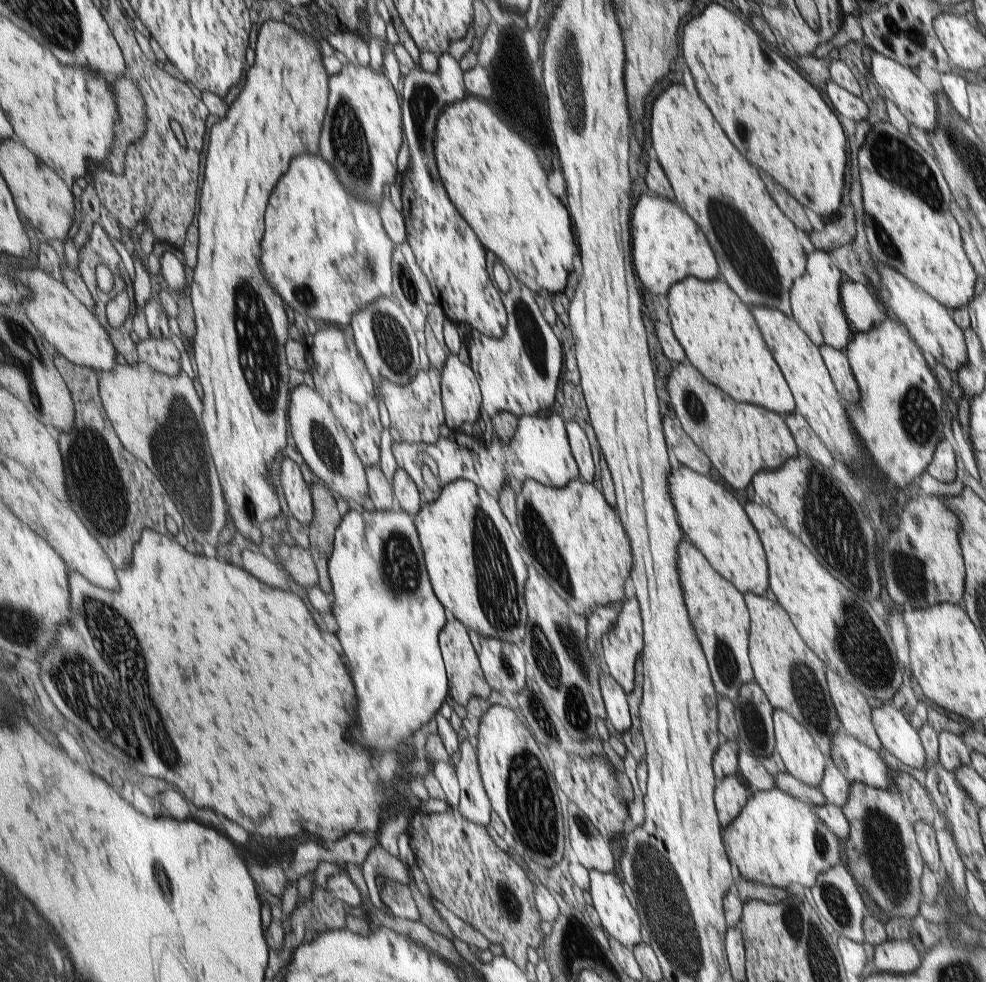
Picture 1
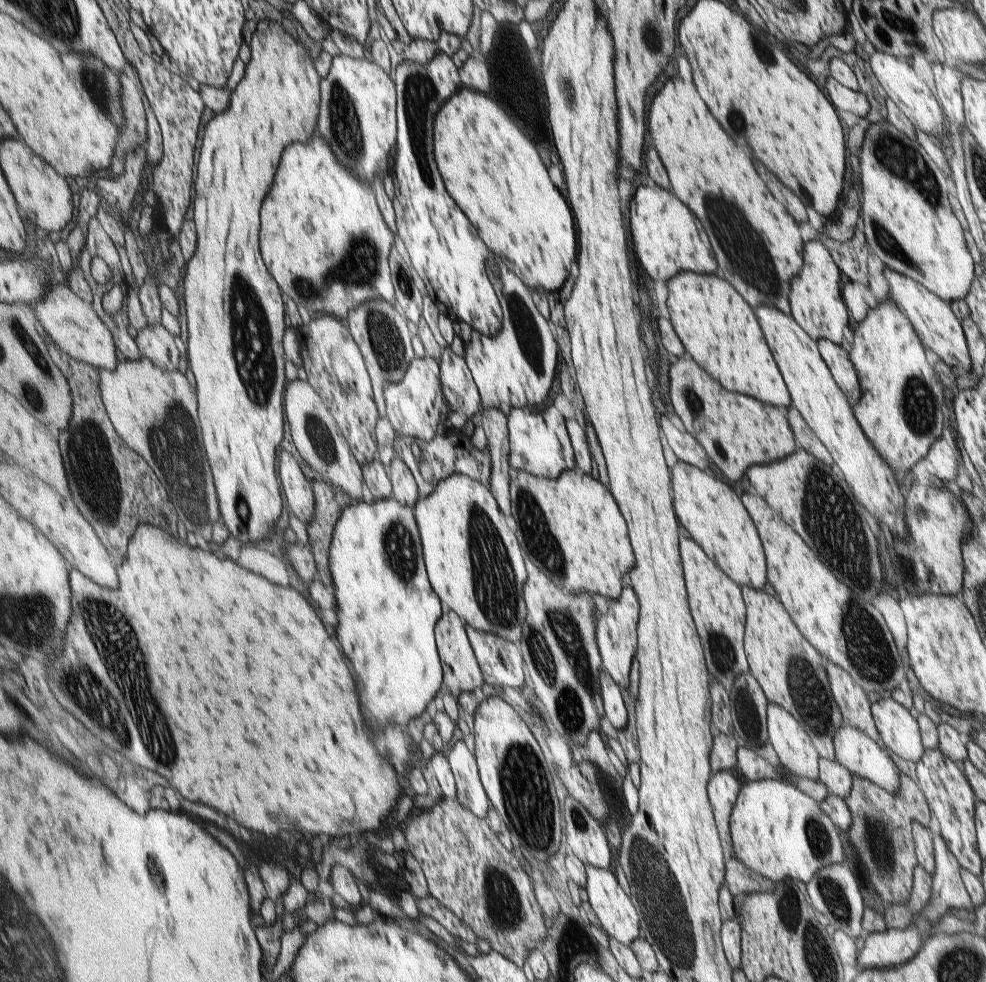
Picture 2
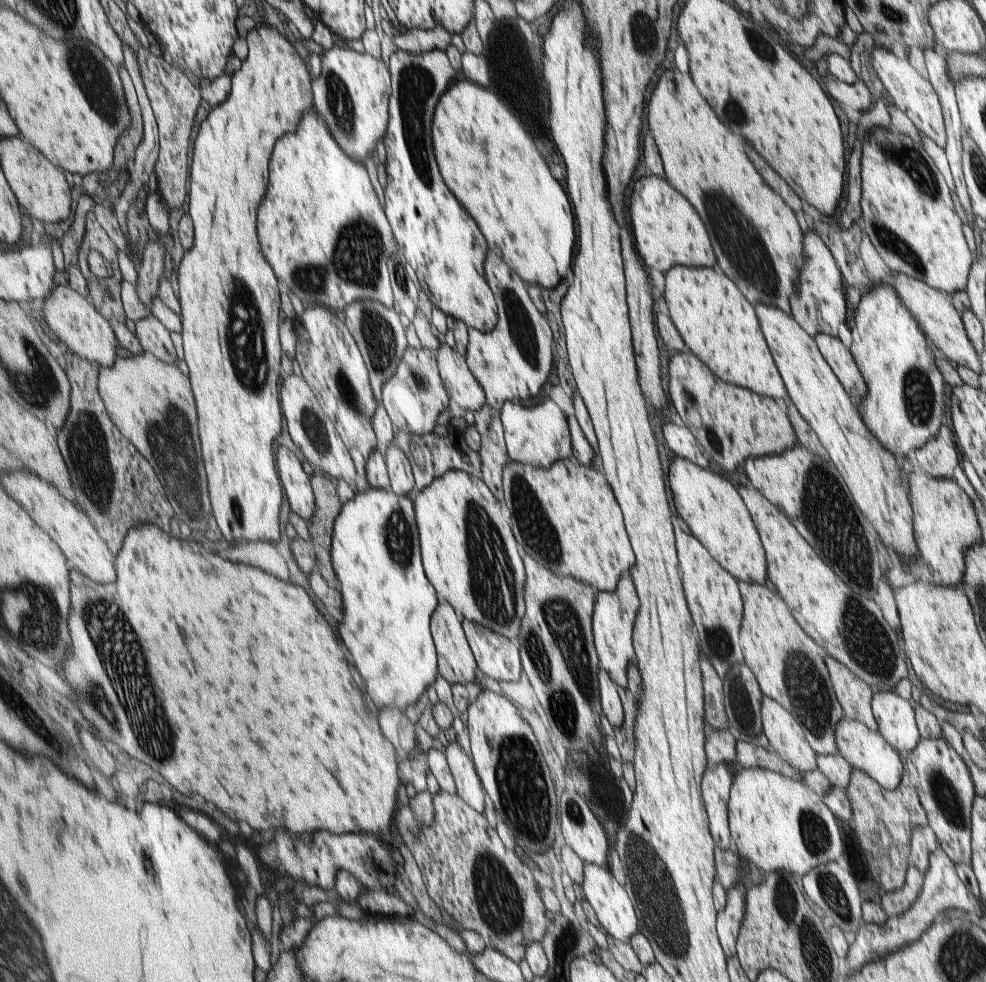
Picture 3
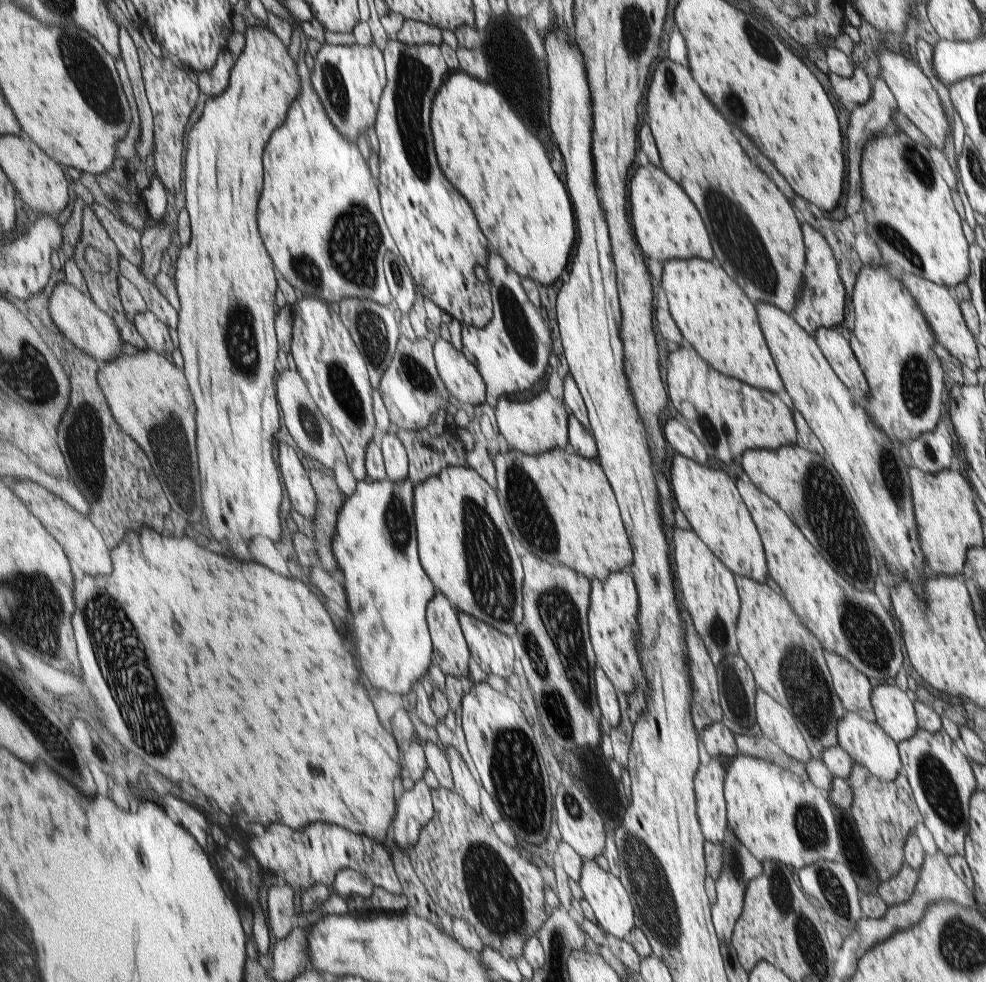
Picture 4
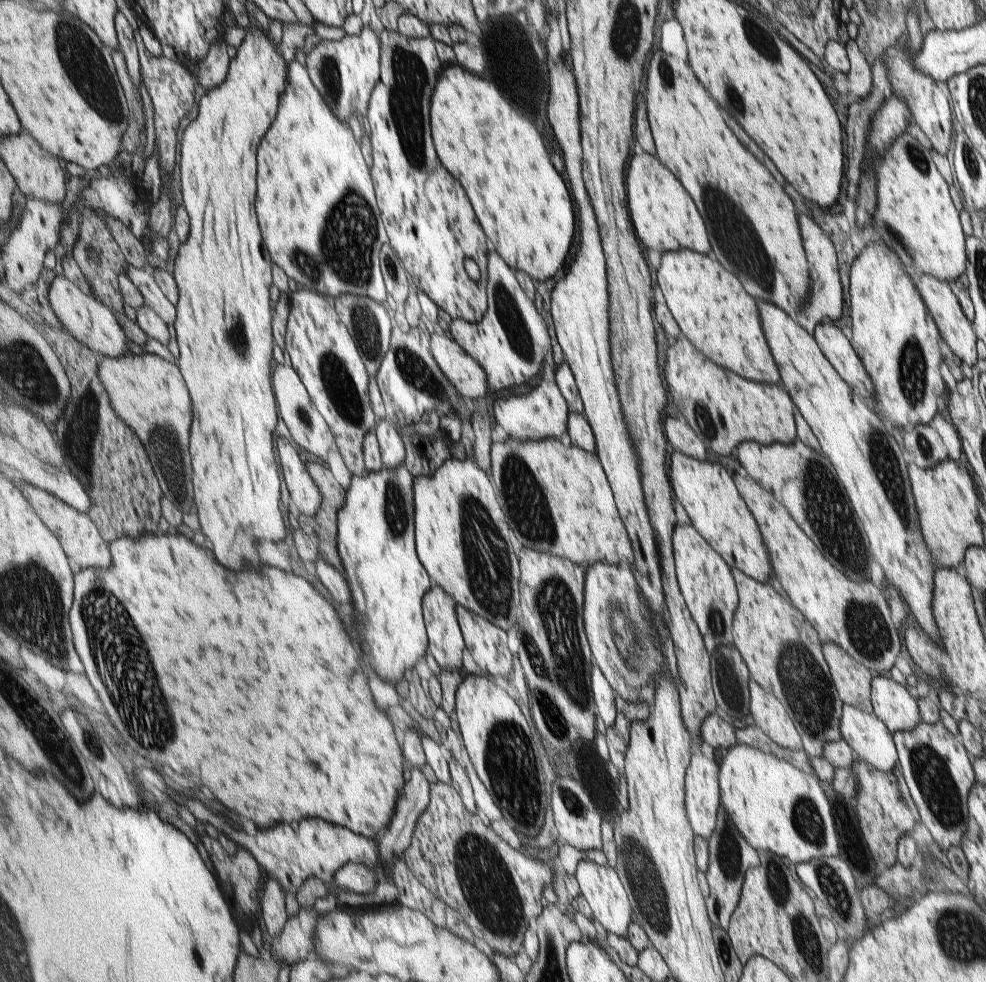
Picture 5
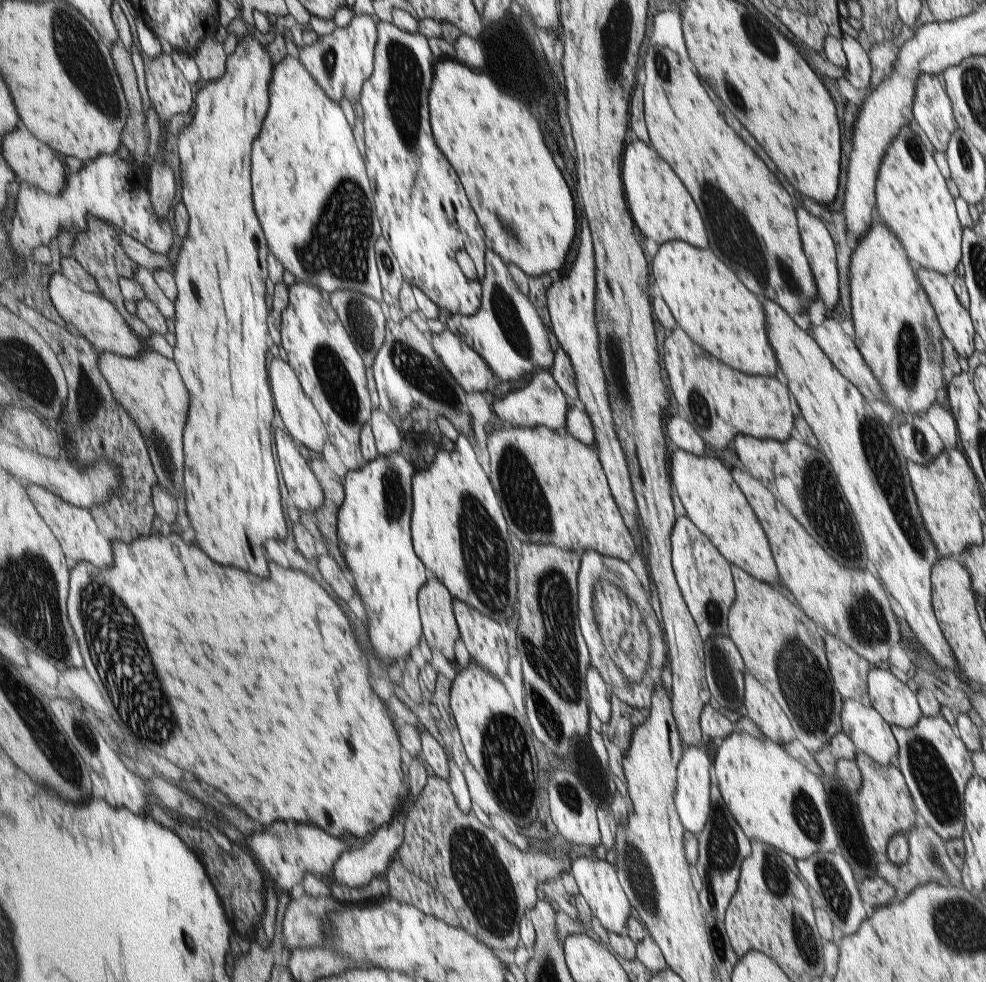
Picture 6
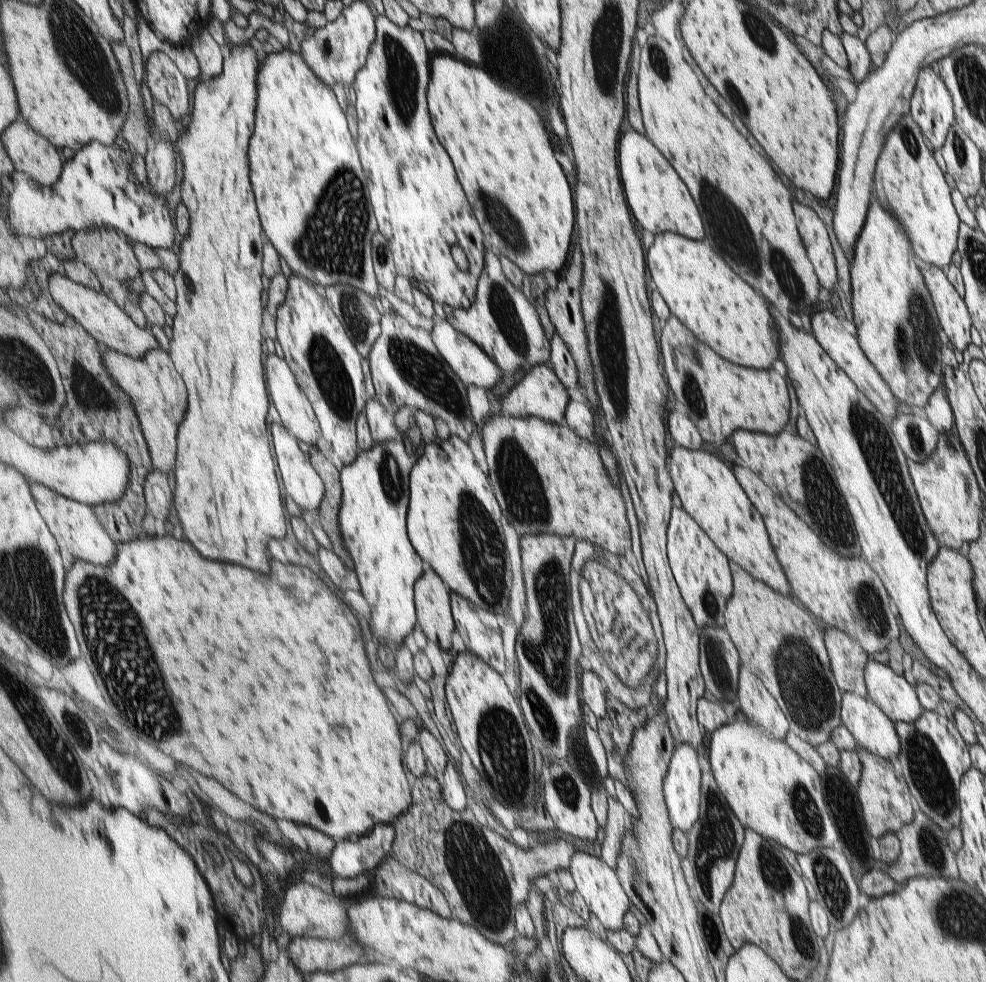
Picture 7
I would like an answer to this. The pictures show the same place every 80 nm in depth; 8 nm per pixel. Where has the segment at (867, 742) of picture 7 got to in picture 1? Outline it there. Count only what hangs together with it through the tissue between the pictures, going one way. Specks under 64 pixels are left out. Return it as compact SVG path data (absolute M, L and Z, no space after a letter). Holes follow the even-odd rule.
M841 729L830 742L829 758L849 784L858 782L874 789L889 788L892 785L892 771L881 762L877 753Z

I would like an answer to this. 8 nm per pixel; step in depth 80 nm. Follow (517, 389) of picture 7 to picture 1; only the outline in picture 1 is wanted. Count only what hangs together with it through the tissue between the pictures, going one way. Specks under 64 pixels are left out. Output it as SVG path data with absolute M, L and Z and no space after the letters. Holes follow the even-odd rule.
M553 413L550 416L525 415L510 443L493 440L488 447L461 430L451 431L449 438L439 438L435 444L393 442L399 468L405 469L417 484L421 505L436 501L444 486L459 479L474 482L499 500L502 487L511 483L514 490L533 479L550 487L565 488L570 481L579 480L575 455L570 445L566 422Z

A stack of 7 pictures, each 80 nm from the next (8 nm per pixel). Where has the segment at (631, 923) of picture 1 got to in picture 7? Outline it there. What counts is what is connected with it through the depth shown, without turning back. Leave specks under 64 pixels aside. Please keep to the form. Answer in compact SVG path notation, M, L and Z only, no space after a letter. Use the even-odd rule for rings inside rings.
M576 850L572 856L570 873L574 878L575 888L584 900L588 911L593 912L605 929L618 931L623 926L623 915L631 911L630 900L627 898L615 871L609 868L600 858L596 858L580 850Z

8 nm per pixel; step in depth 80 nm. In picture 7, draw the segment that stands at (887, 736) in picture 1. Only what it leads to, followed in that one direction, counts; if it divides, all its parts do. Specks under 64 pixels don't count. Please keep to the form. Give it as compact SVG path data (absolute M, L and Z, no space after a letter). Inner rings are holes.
M869 658L864 664L864 685L868 699L879 707L879 710L886 714L886 717L892 722L902 722L911 724L921 713L922 708L917 700L914 688L911 687L902 676L897 676L887 665L880 664Z

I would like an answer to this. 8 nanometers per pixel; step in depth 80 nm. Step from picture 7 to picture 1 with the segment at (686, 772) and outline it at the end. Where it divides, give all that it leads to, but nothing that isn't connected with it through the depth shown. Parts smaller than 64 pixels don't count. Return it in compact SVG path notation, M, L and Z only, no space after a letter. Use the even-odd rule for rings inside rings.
M735 776L717 780L714 788L714 806L717 808L716 815L722 830L741 812L751 795L752 790L743 786Z

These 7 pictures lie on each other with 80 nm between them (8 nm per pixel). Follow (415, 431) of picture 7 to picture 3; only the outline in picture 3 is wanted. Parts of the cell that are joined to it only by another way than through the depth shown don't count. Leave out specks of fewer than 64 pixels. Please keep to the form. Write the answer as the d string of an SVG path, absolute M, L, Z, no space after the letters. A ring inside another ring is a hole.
M369 488L367 492L361 494L356 493L354 499L347 501L342 506L342 511L337 516L334 524L334 535L332 536L332 561L335 572L340 580L340 593L345 606L345 614L343 614L343 622L341 622L341 638L343 642L347 642L347 648L353 654L355 666L359 668L363 680L367 682L367 694L373 698L372 702L375 704L374 708L383 710L383 708L397 707L404 712L405 708L417 704L421 700L421 696L426 694L431 684L437 682L437 676L440 675L438 650L436 649L436 642L434 641L434 633L431 630L433 624L433 616L437 607L440 605L438 599L438 590L434 587L434 583L430 581L429 575L426 573L426 567L422 559L422 545L420 542L418 522L416 519L416 510L413 496L400 497L393 490L383 490L379 488Z

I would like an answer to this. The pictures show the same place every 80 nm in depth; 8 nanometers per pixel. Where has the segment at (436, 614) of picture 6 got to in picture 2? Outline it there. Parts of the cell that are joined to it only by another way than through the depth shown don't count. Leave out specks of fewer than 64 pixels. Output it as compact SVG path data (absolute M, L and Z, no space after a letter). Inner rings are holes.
M445 610L442 620L436 627L438 649L445 670L443 692L451 693L456 700L459 700L463 693L473 693L476 689L483 688L486 682L466 625L466 622L455 611Z

